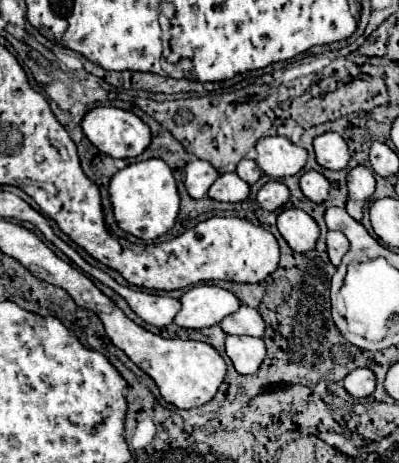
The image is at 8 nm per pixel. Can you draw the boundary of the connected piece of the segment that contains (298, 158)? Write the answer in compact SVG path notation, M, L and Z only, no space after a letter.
M263 137L255 145L257 163L273 179L297 175L307 163L307 151L287 137Z

